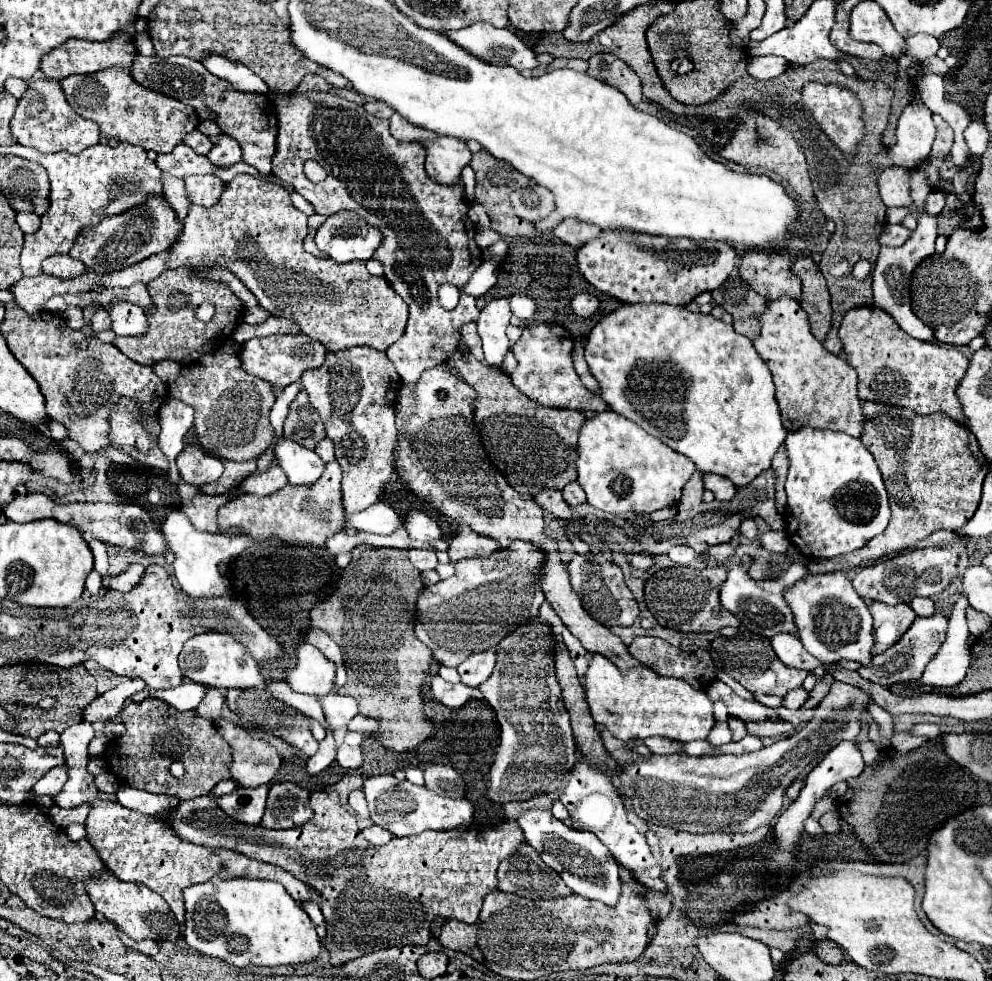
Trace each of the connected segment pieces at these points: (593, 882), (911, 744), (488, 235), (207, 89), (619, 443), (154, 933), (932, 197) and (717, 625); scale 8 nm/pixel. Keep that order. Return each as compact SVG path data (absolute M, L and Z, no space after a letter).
M523 810L517 818L517 824L523 830L525 842L539 852L543 862L553 868L575 894L581 894L591 900L601 900L609 906L617 902L621 888L619 866L609 848L593 832L569 828L549 810Z
M899 732L899 734L895 734L895 736L891 738L893 746L895 746L899 752L909 752L909 750L921 746L921 744L927 742L927 740L929 740L929 738L915 738L915 736L907 734L907 732Z
M481 228L481 230L477 232L477 246L479 246L479 248L487 248L487 246L499 242L499 240L501 240L501 236L499 236L497 232L493 232L491 228Z
M137 56L131 66L131 72L135 82L139 82L149 90L181 100L183 104L191 106L195 112L209 110L211 114L215 114L215 122L221 128L221 132L229 134L239 142L243 150L243 162L255 166L263 176L271 174L271 158L277 138L277 114L267 94L261 96L261 94L237 92L233 90L233 86L229 86L229 82L221 82L219 78L213 78L213 74L209 74L201 62L185 56L173 56L173 58Z
M613 410L589 416L579 430L577 482L585 490L587 502L593 508L611 514L649 514L665 506L675 506L693 472L695 466L689 458L671 450L661 440L653 438Z
M103 870L97 878L87 880L85 890L95 906L95 910L105 916L109 922L113 922L115 926L119 926L129 938L133 940L145 940L151 938L155 942L175 942L181 936L181 928L177 918L173 916L173 912L169 910L167 902L153 890L149 890L147 886L139 884L139 882L123 882L117 876L113 876L111 870Z
M941 191L931 192L925 201L925 206L928 206L928 213L934 214L934 209L942 209L942 202L945 200L945 193Z
M724 565L707 566L701 572L687 566L657 572L645 584L647 608L661 626L679 632L717 632L725 626L737 628L737 618L727 610L721 610L721 604L717 602L717 586L721 586L726 575Z

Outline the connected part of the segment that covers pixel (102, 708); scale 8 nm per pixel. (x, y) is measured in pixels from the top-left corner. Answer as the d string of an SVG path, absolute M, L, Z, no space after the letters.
M128 679L127 682L115 686L113 690L101 694L99 698L95 698L83 712L83 718L87 722L109 722L113 720L127 698L131 698L135 692L140 692L147 688L147 684L141 679Z

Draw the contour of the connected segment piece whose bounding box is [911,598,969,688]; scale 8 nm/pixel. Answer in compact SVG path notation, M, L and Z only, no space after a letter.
M959 598L949 618L945 642L927 664L923 678L911 682L911 686L929 684L933 688L951 688L965 678L969 668L969 646L967 646L969 628L965 620L965 608L967 608L965 598Z

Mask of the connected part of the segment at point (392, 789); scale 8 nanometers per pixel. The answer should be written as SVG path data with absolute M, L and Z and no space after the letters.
M369 776L363 784L371 820L393 832L395 836L413 836L423 830L453 830L469 826L473 820L473 804L467 798L445 798L395 776Z

